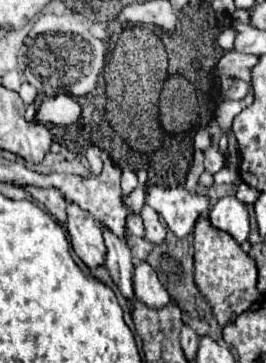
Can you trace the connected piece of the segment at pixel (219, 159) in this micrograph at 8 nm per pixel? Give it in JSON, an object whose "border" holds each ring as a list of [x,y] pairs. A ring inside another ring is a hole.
{"border":[[[217,146],[217,148],[207,148],[207,150],[205,150],[205,168],[207,168],[209,172],[213,172],[213,174],[219,172],[219,170],[225,166],[227,156],[229,156],[229,150],[227,150],[227,152],[221,152],[219,146]]]}

